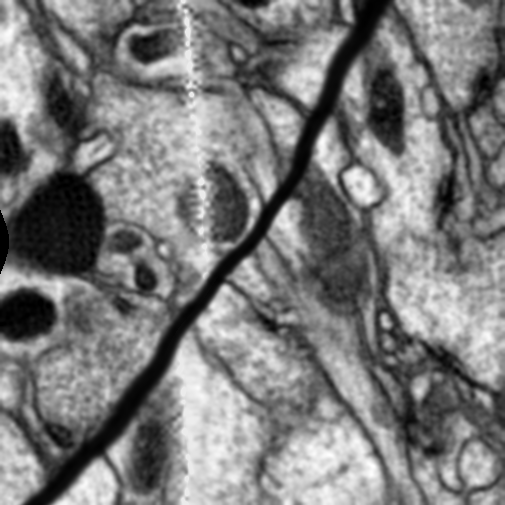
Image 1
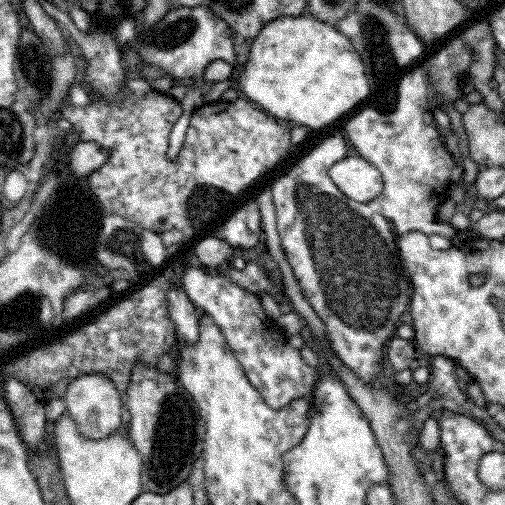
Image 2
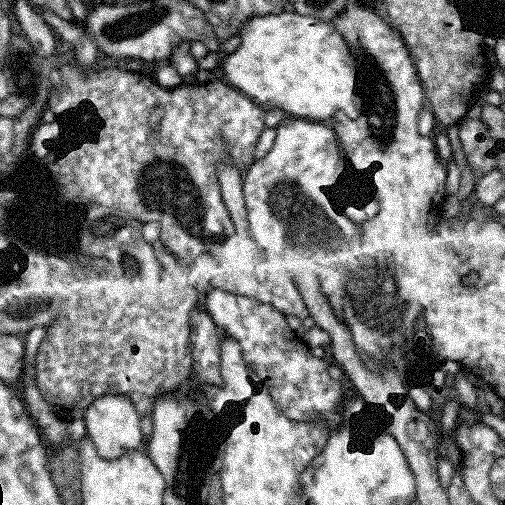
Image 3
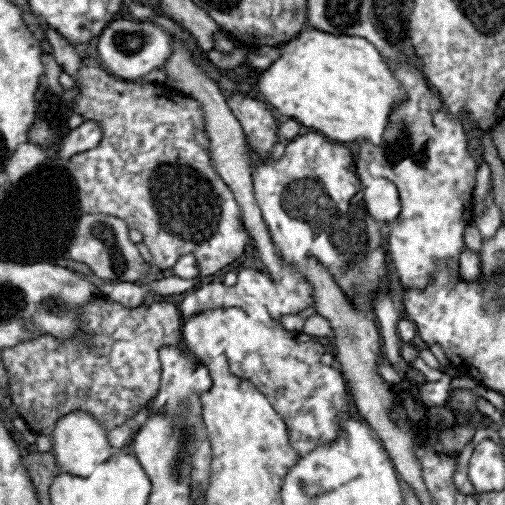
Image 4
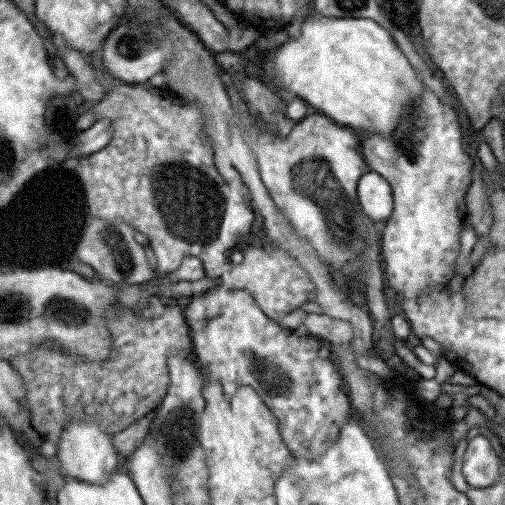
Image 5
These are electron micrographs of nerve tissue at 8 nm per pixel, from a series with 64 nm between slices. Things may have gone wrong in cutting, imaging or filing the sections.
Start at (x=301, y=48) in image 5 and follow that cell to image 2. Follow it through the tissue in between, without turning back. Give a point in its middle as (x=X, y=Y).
(x=299, y=67)

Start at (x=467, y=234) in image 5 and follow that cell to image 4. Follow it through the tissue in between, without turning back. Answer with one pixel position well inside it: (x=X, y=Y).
(x=473, y=239)

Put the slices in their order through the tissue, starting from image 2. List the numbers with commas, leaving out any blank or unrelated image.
2, 3, 1, 4, 5

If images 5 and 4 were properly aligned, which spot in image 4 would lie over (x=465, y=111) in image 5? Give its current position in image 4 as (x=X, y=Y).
(x=472, y=114)

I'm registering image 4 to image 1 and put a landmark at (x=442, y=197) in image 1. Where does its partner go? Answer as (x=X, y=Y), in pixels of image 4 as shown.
(x=466, y=208)

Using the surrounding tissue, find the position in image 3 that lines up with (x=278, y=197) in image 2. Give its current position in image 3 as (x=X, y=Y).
(x=256, y=213)

